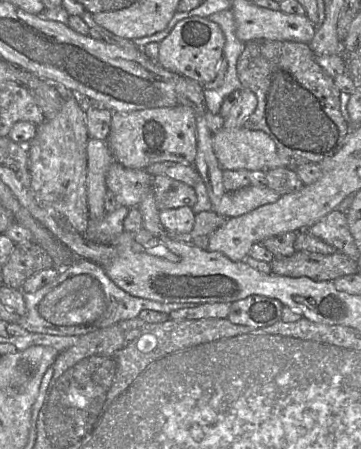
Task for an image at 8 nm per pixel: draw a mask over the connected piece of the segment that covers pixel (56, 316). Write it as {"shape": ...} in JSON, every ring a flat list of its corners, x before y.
{"shape":[[76,258,69,266,60,270,58,277,36,292,24,292,26,314,21,316,18,324,26,331,59,336,82,336,98,329,109,327,117,322,137,318,142,310,152,310,170,314,172,311,193,307,202,303,162,303,130,295,119,288,107,275,104,267,87,259]]}

